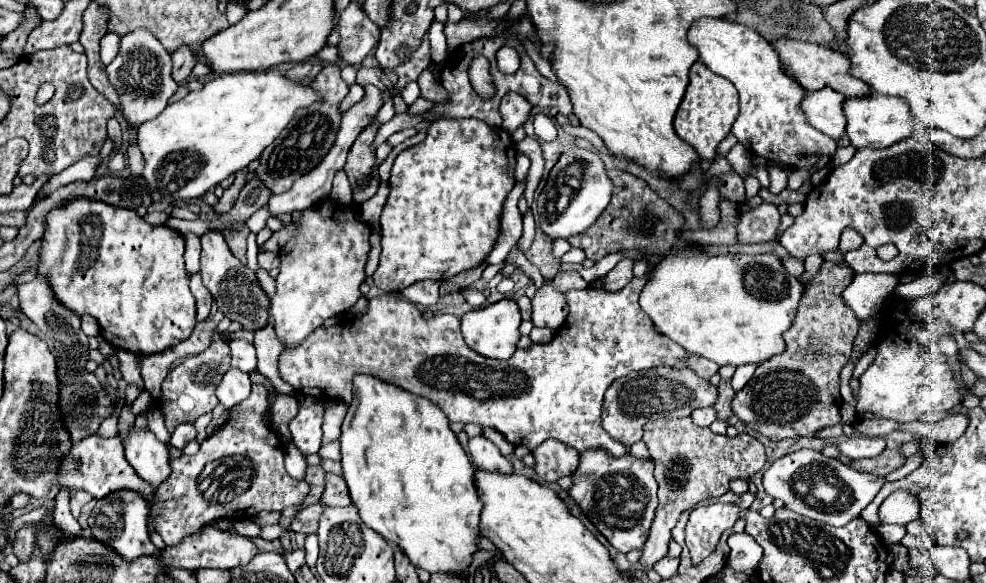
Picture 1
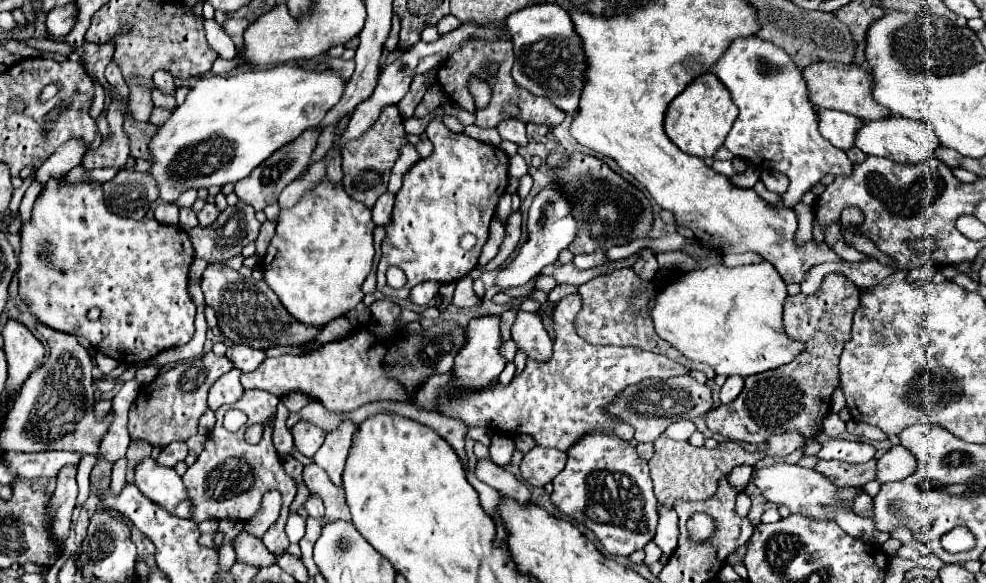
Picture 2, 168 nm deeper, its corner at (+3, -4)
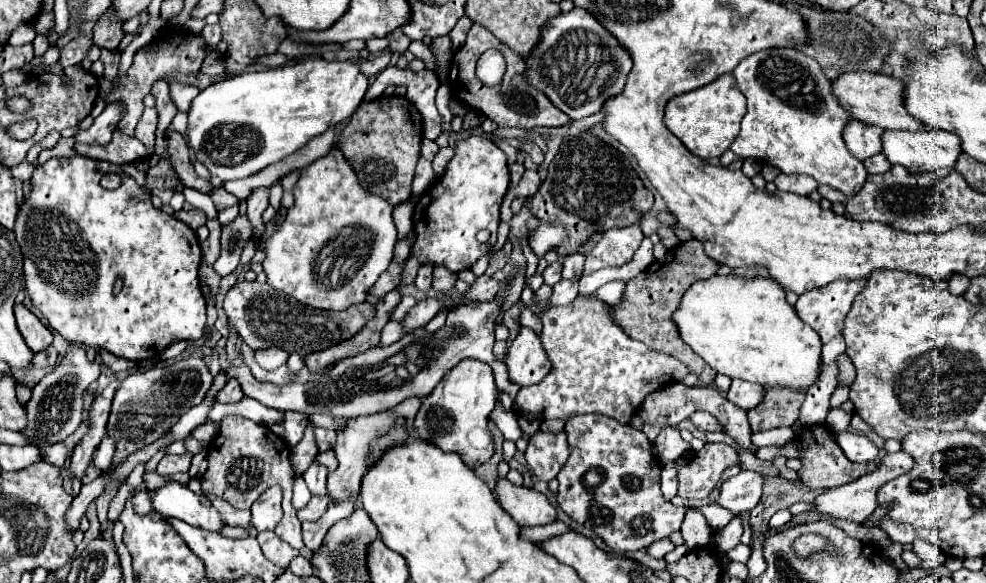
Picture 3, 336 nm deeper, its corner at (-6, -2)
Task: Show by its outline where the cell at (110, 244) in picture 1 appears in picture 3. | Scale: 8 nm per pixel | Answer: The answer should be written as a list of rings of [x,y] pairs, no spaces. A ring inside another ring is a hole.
[[[75,154],[71,158],[51,158],[45,164],[41,164],[39,168],[35,168],[35,172],[31,176],[31,182],[33,182],[33,190],[31,190],[29,198],[25,198],[23,206],[19,208],[17,222],[15,222],[15,234],[17,234],[17,242],[19,242],[23,258],[25,258],[25,284],[27,284],[25,288],[27,288],[27,294],[29,294],[33,306],[39,308],[41,314],[47,318],[47,322],[53,330],[57,330],[67,342],[105,348],[119,358],[127,358],[127,360],[135,360],[135,362],[159,356],[173,342],[199,340],[203,336],[205,296],[201,294],[201,286],[199,286],[199,266],[201,266],[201,256],[203,254],[201,254],[199,240],[197,240],[197,234],[195,234],[193,228],[189,228],[185,222],[177,220],[175,216],[153,208],[149,194],[141,194],[141,190],[137,190],[135,180],[129,180],[123,174],[121,166],[115,166],[115,164],[109,164],[109,162],[97,162],[97,160],[79,156],[79,154]],[[107,172],[115,172],[115,174],[121,176],[121,186],[117,190],[101,188],[99,180]],[[117,280],[121,280],[121,290],[115,294]]]

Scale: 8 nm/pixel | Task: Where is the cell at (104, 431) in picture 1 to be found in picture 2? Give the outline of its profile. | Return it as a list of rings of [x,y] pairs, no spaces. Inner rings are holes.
[[[84,456],[80,466],[78,466],[78,502],[76,506],[84,506],[88,494],[90,494],[90,472],[96,464],[96,458],[94,456]]]

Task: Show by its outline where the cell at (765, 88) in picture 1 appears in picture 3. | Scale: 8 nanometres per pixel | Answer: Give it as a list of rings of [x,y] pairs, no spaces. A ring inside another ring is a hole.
[[[767,48],[755,54],[749,54],[735,66],[733,76],[739,90],[747,98],[747,114],[741,122],[741,132],[731,144],[731,150],[741,158],[757,158],[785,174],[807,174],[813,176],[819,184],[827,184],[845,196],[855,194],[867,178],[867,170],[861,160],[857,160],[841,138],[845,124],[849,122],[849,112],[845,112],[837,98],[831,94],[831,82],[821,72],[821,66],[799,52],[797,48]]]

